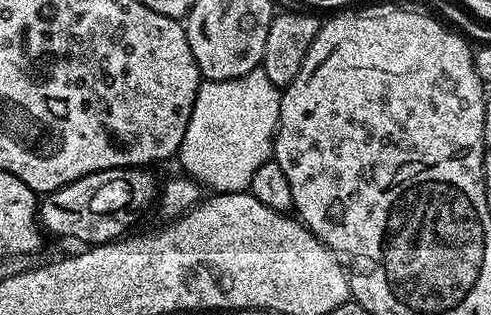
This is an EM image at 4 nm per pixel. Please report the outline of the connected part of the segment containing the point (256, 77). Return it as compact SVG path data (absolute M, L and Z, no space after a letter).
M257 68L234 80L201 81L190 124L178 151L185 175L201 187L218 194L247 191L254 172L270 161L274 154L276 128L280 125L281 87L270 84L263 69Z

